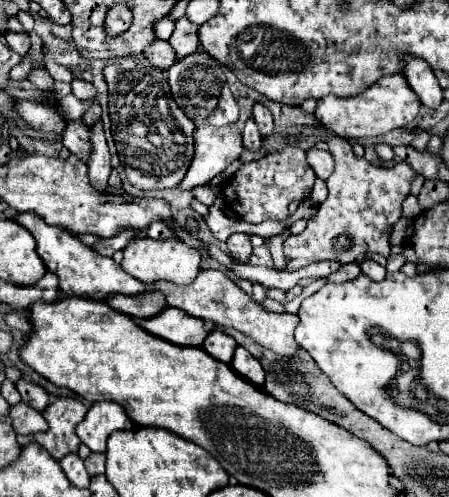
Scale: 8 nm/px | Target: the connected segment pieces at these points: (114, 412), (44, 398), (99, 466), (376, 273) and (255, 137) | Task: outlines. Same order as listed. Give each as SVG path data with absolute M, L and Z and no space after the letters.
M97 402L87 412L85 420L77 424L77 436L93 452L105 452L105 442L115 430L131 430L133 422L125 410L115 402Z
M21 378L15 386L17 386L17 390L19 390L19 394L21 394L21 398L23 398L25 404L29 404L31 408L35 408L39 412L43 412L47 408L49 394L41 386L37 386L35 382L29 382L25 378Z
M91 454L91 456L85 460L85 466L87 466L87 472L89 472L91 476L105 474L105 454Z
M363 260L363 262L361 262L361 272L363 272L365 276L369 276L371 280L375 280L375 282L383 280L383 276L387 274L385 266L377 264L375 260Z
M249 116L245 122L245 128L243 128L243 146L257 150L257 148L261 148L261 142L263 142L263 138L257 130L257 124L255 124L253 116Z

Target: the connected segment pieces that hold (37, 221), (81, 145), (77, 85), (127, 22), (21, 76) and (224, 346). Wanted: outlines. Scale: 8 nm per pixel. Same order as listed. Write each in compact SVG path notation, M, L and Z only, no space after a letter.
M35 212L17 214L15 222L21 224L23 228L27 228L33 234L33 238L37 242L37 254L45 262L47 270L59 276L59 288L67 296L87 296L87 298L93 298L93 300L103 300L107 294L115 294L115 292L119 292L119 294L139 294L139 292L147 290L147 286L143 282L139 282L133 276L129 276L127 272L123 272L121 266L113 258L99 256L91 246L83 244L75 234L71 234L65 228L59 228L59 226L49 226Z
M73 120L73 122L65 122L65 130L61 134L63 146L79 156L81 160L87 160L89 152L91 152L91 144L89 144L89 132L85 130L87 126L81 120Z
M75 78L71 82L71 88L73 88L73 94L77 98L83 98L83 100L89 100L89 98L95 98L97 96L97 88L91 82L81 80L81 78Z
M115 4L105 18L105 28L111 36L125 32L131 26L131 10L123 4Z
M27 54L27 56L21 60L21 64L17 64L17 66L9 72L9 80L25 80L27 74L29 74L29 70L31 70L31 56Z
M213 330L213 332L207 336L207 340L203 342L203 348L205 348L207 354L213 356L215 360L229 364L229 362L231 362L231 356L233 356L233 352L235 352L235 348L237 348L237 342L235 342L231 336L227 336L225 332Z

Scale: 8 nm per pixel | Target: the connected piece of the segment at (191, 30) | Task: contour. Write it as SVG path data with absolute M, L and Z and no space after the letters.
M187 16L177 20L173 36L169 38L169 44L177 52L177 58L185 58L185 56L197 52L197 48L199 48L197 32L199 32L199 26L191 24L191 20L187 20Z

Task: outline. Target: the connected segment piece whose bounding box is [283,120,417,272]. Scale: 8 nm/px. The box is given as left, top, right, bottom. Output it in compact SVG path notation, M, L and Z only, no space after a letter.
M315 120L313 128L325 134L325 144L335 158L335 172L327 178L329 196L323 204L319 204L317 214L307 220L307 228L301 234L293 234L285 240L285 270L295 272L321 260L347 264L365 254L381 254L387 258L391 254L389 232L401 218L401 202L409 194L409 186L417 178L417 172L407 168L403 162L391 168L373 166L365 158L357 158L351 150L351 144L323 128L319 120Z

